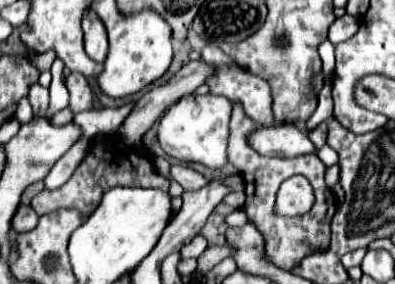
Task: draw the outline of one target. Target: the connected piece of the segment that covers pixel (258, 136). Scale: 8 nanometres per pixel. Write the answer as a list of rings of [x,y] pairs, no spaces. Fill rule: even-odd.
[[[291,124],[253,130],[253,134],[249,134],[249,146],[255,148],[255,152],[259,154],[279,156],[279,158],[291,158],[313,152],[313,144],[307,132]]]

